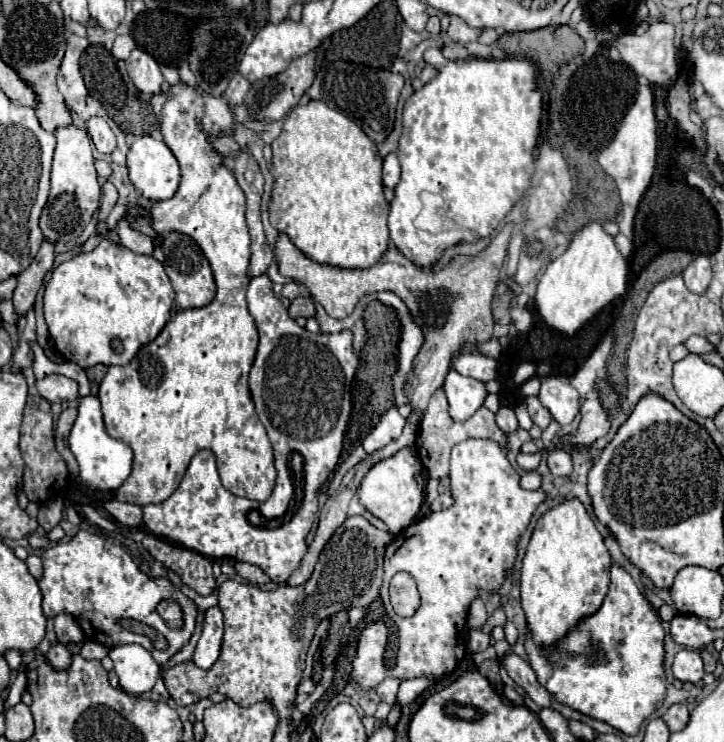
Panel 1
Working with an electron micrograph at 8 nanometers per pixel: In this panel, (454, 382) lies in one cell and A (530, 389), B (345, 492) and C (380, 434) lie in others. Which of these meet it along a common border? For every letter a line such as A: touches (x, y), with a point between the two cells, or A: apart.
A: apart
B: touches (444, 380)
C: apart

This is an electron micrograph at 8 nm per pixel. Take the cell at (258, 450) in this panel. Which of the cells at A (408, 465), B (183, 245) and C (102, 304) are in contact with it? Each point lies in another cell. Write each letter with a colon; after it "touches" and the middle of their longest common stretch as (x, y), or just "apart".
A: apart
B: touches (208, 264)
C: touches (143, 344)

